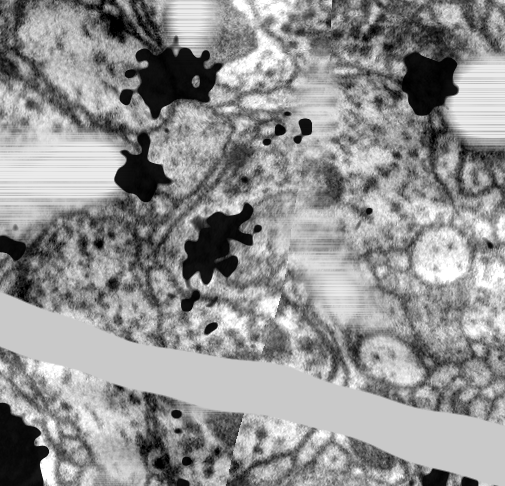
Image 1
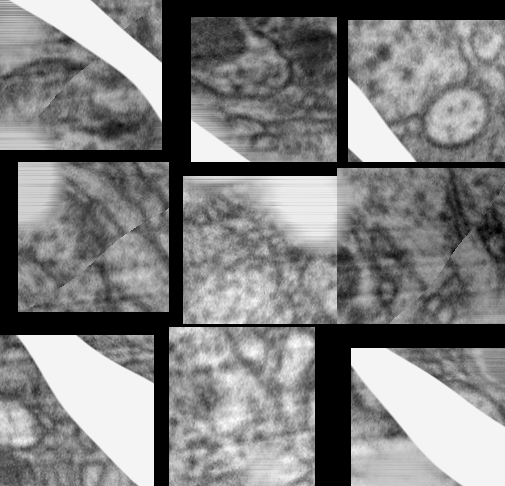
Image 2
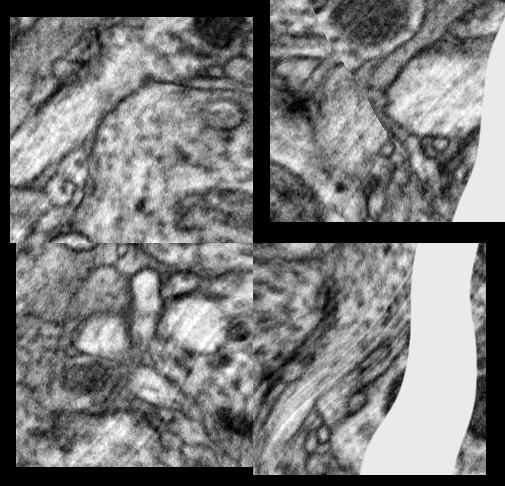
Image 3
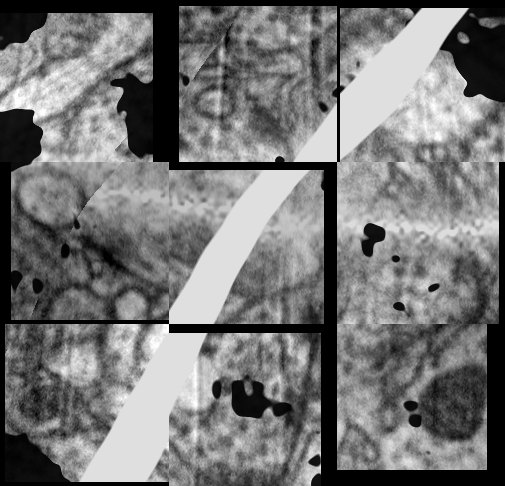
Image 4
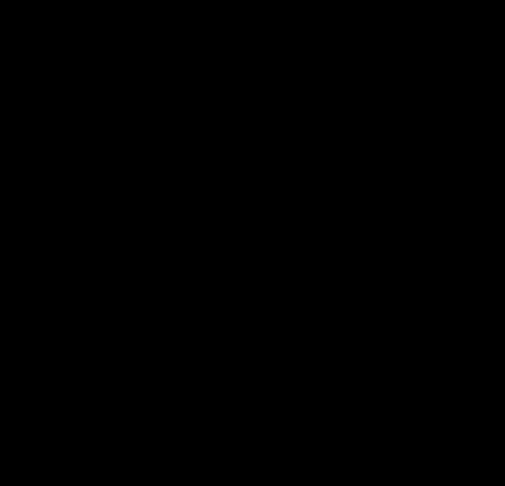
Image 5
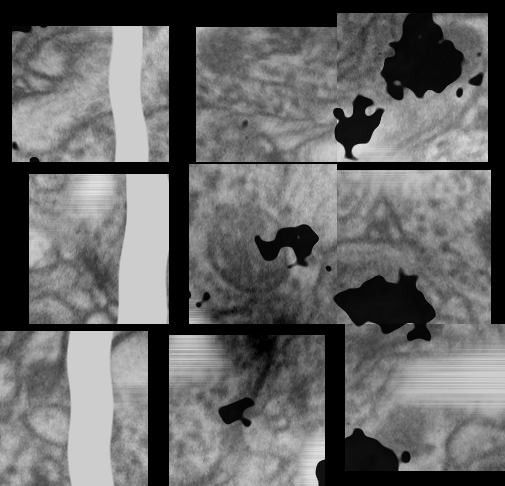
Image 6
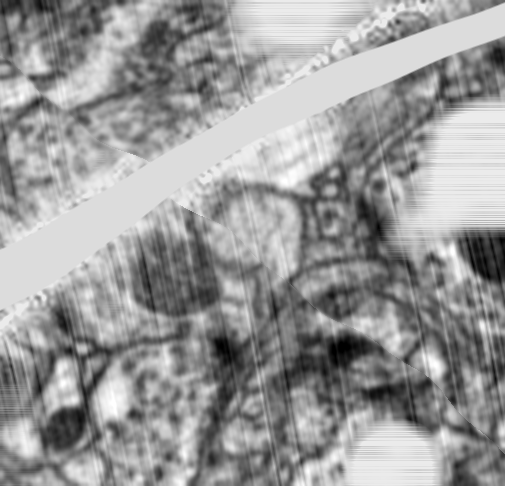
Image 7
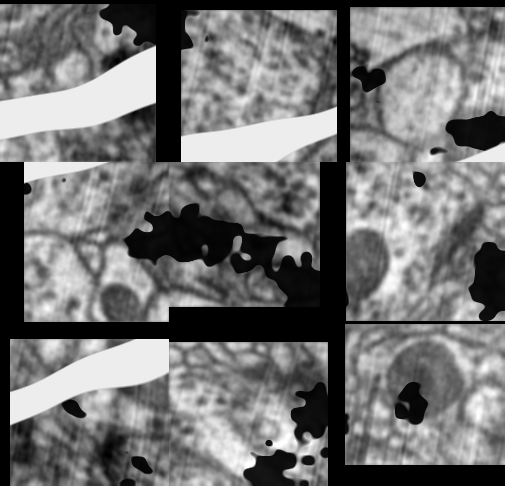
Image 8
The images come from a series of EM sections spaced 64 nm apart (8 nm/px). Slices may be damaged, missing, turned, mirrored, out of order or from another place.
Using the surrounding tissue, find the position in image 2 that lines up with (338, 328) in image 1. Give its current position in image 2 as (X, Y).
(286, 380)

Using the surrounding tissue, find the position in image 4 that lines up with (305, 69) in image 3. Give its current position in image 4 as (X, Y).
(273, 88)

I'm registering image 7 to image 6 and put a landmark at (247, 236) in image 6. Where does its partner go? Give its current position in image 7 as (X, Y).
(164, 262)

